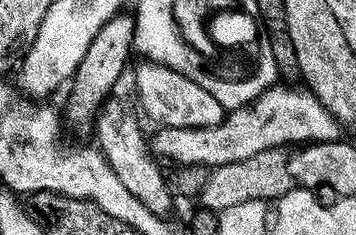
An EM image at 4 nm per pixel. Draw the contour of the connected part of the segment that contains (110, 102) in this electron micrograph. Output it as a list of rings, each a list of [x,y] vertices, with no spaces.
[[[109,98],[104,101],[99,112],[96,114],[94,129],[96,128],[96,140],[100,153],[106,158],[110,170],[118,174],[118,182],[138,198],[154,214],[162,217],[169,215],[174,197],[168,188],[165,169],[158,163],[157,157],[153,156],[149,145],[146,143],[146,132],[140,129],[140,124],[136,121],[137,113],[127,108],[122,101],[117,98]]]

